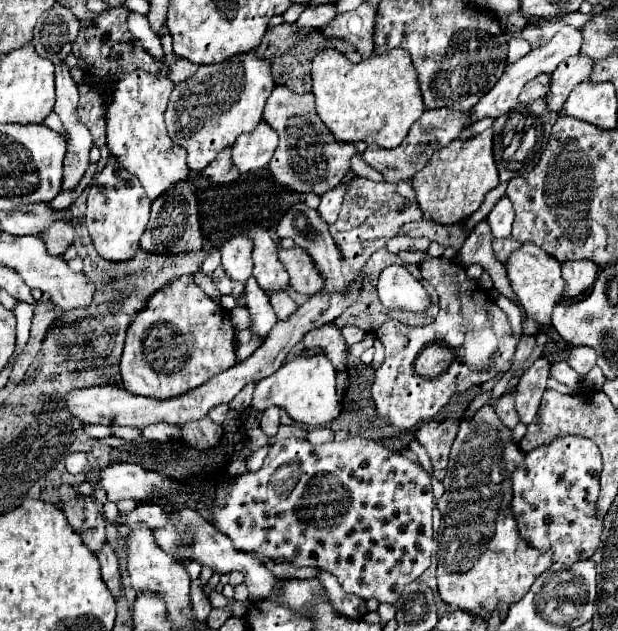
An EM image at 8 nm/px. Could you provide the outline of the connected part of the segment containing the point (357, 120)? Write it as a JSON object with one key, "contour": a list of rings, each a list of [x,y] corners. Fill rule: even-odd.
{"contour":[[[403,48],[385,54],[373,54],[353,64],[343,52],[321,50],[311,68],[317,114],[339,142],[375,142],[383,148],[395,148],[407,136],[411,124],[423,114],[417,72]]]}

